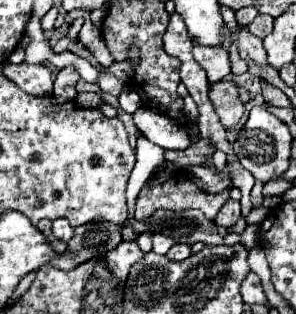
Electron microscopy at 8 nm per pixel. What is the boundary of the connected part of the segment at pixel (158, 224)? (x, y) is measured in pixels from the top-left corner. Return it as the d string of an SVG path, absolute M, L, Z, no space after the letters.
M158 209L148 219L144 219L144 223L146 223L146 233L152 237L152 251L158 255L166 255L174 243L192 245L196 241L204 241L206 245L222 245L222 237L216 233L216 225L210 219L206 219L202 211L196 209L186 209L186 211Z

